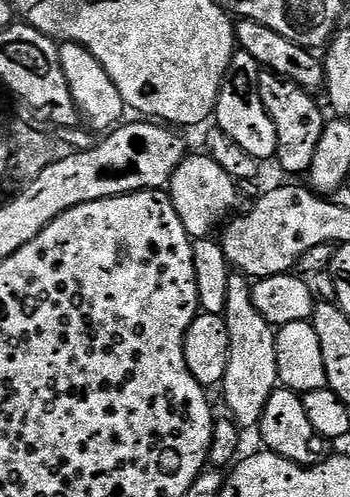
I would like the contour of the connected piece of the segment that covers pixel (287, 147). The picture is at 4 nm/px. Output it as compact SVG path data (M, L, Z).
M263 72L259 76L259 96L263 96L263 104L279 136L276 165L281 165L289 174L308 175L320 136L327 123L327 115L325 116L320 104L313 99L316 97L299 84L287 80L283 75L268 72Z

